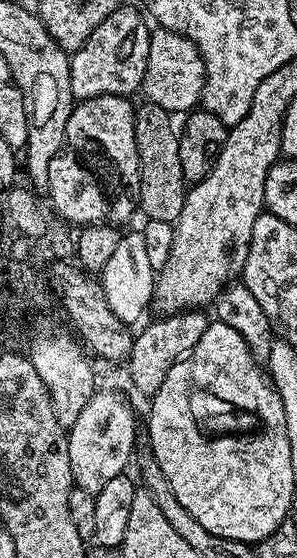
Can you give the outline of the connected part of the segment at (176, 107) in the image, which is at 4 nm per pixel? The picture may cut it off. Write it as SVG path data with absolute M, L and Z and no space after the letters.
M159 27L151 30L149 39L149 59L142 93L153 105L162 107L173 115L184 115L201 104L204 95L206 67L198 47L182 35Z

